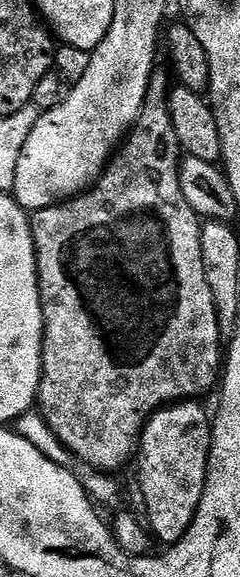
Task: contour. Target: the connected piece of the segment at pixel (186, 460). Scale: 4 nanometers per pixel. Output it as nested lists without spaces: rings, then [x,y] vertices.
[[[179,401],[155,411],[146,420],[136,456],[138,483],[142,486],[142,499],[146,502],[145,518],[153,538],[163,539],[166,545],[184,537],[196,517],[200,497],[204,493],[210,460],[212,415],[198,403],[201,402]]]

